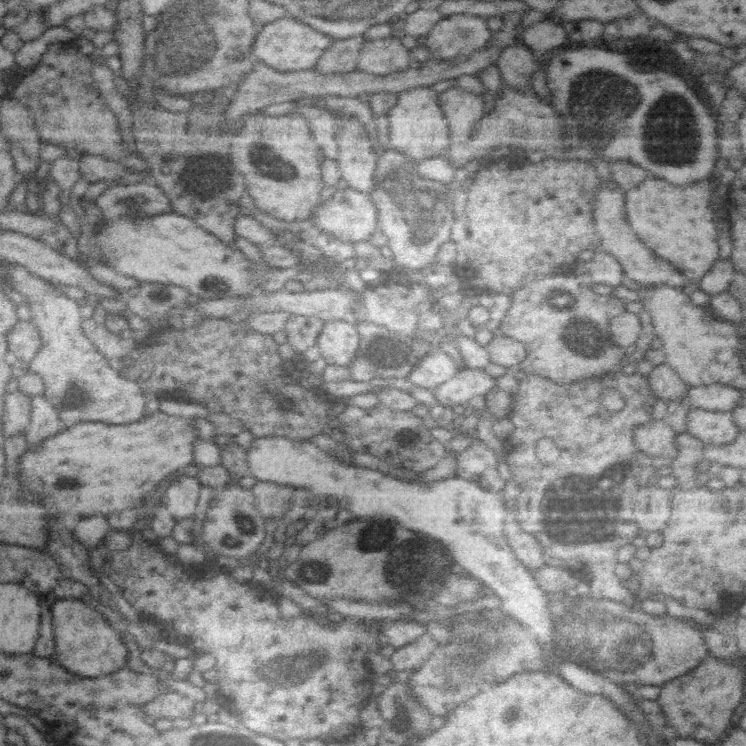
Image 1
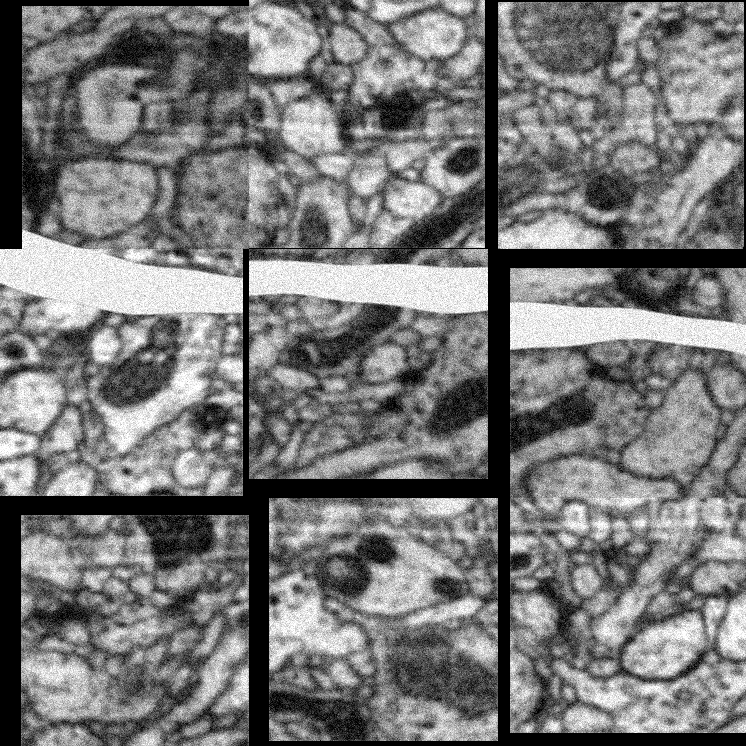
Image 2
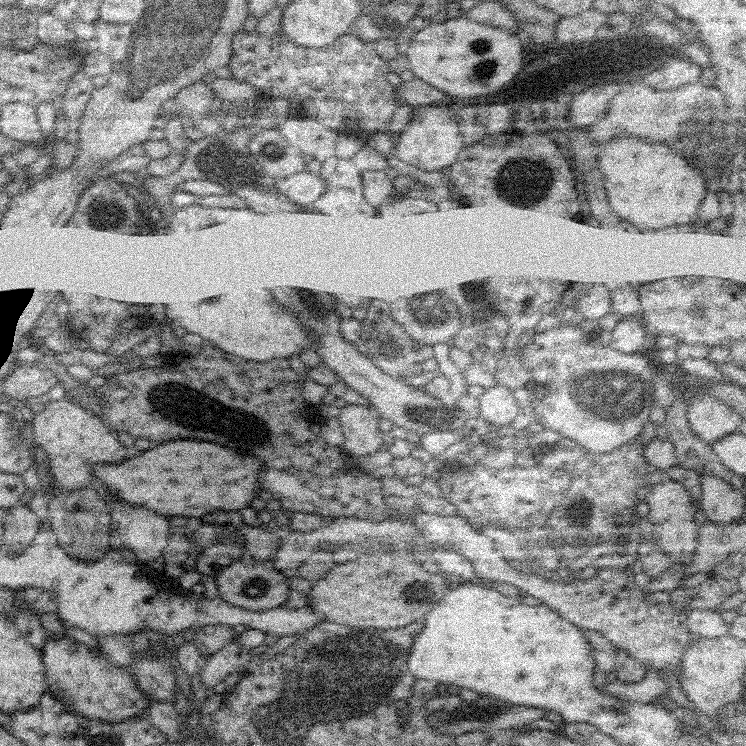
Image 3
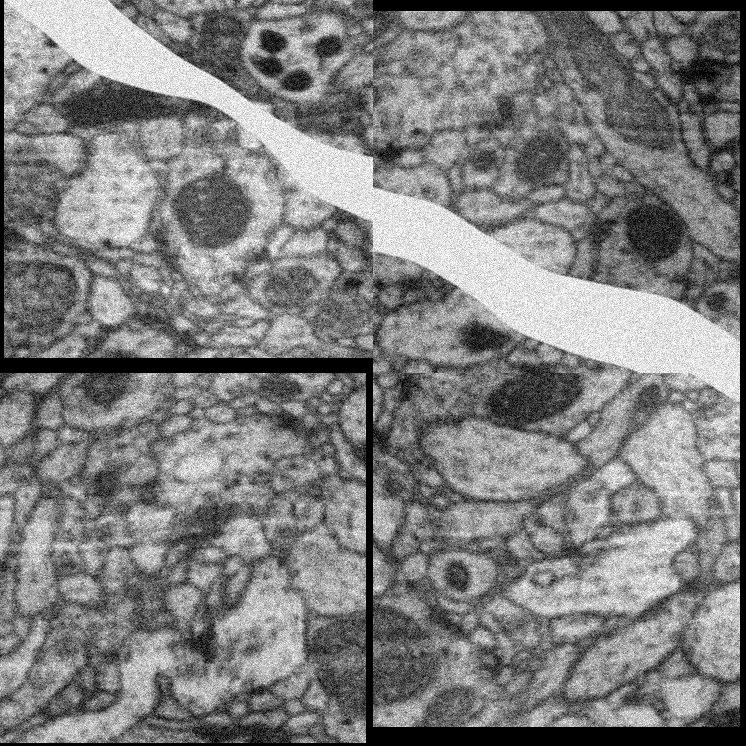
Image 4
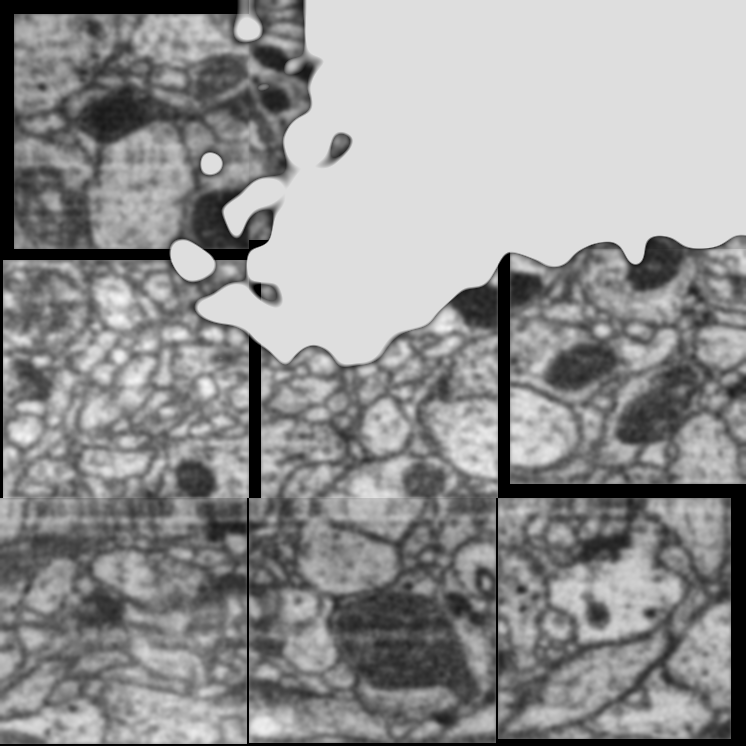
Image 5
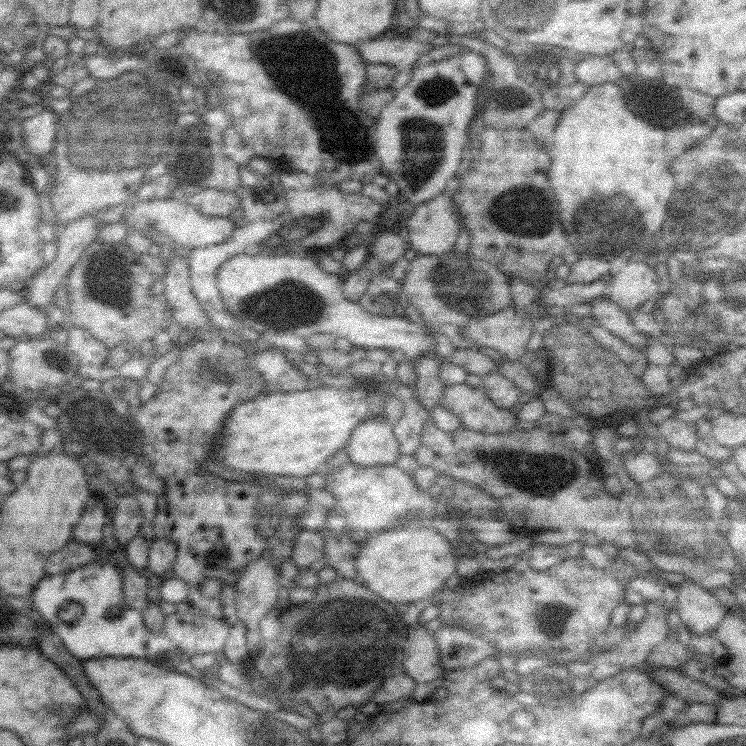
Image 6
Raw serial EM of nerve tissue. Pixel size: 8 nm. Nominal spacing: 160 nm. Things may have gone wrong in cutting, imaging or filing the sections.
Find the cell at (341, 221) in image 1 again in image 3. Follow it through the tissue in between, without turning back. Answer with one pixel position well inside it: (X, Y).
(304, 189)

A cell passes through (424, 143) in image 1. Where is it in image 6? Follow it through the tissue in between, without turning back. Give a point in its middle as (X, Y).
(431, 227)

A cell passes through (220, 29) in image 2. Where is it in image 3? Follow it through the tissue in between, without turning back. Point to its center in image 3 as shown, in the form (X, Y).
(492, 12)

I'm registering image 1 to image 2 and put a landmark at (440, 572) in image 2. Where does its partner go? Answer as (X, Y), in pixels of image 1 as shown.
(322, 554)

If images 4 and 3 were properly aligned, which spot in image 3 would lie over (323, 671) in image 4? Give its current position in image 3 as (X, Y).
(397, 676)

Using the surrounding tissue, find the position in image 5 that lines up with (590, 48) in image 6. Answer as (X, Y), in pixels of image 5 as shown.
(169, 62)

